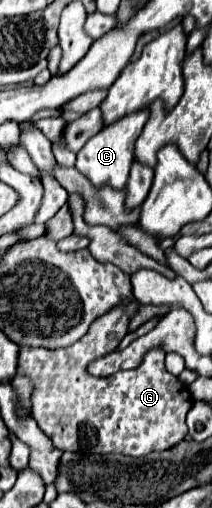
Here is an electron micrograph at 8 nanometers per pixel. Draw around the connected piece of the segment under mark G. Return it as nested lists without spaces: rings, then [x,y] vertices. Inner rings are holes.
[[[109,311],[109,315],[97,319],[97,323],[89,327],[87,335],[71,347],[57,351],[45,351],[41,347],[21,347],[21,367],[17,367],[17,375],[33,379],[33,419],[57,449],[75,453],[123,453],[131,457],[145,457],[151,451],[171,449],[187,435],[185,415],[193,405],[193,399],[189,389],[185,387],[183,391],[183,383],[165,369],[163,351],[149,351],[141,367],[133,371],[121,371],[111,377],[91,377],[85,371],[89,361],[103,357],[105,353],[111,353],[123,337],[125,319],[121,319],[121,311]]]

